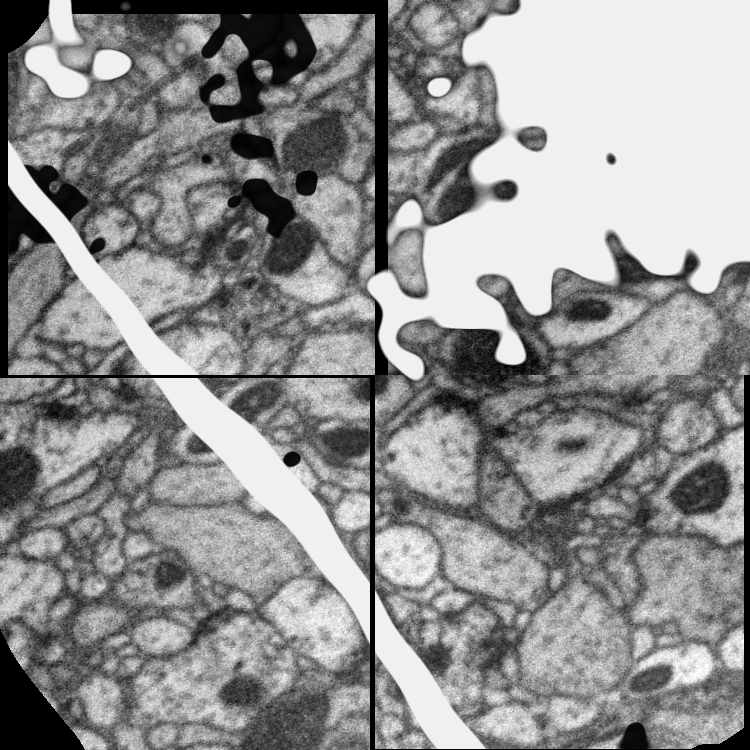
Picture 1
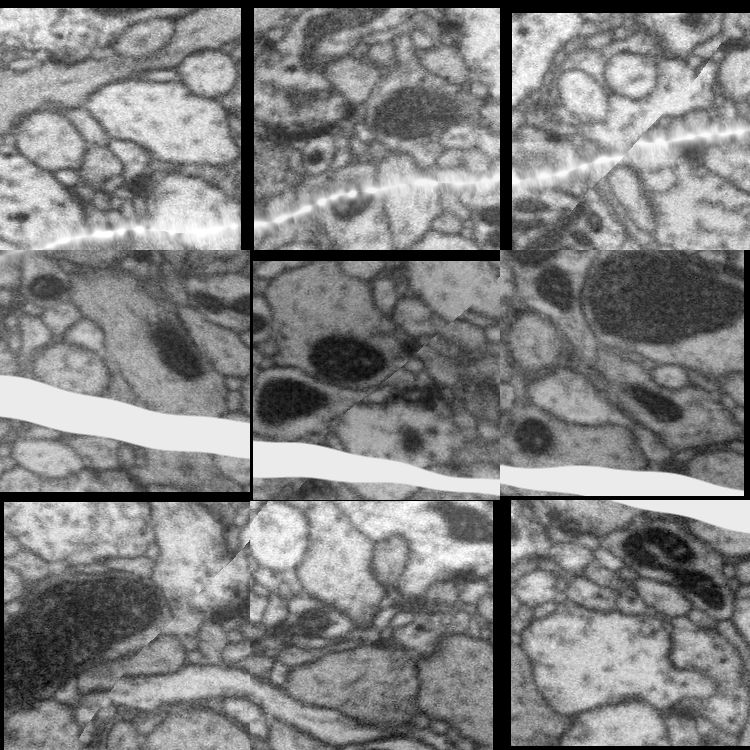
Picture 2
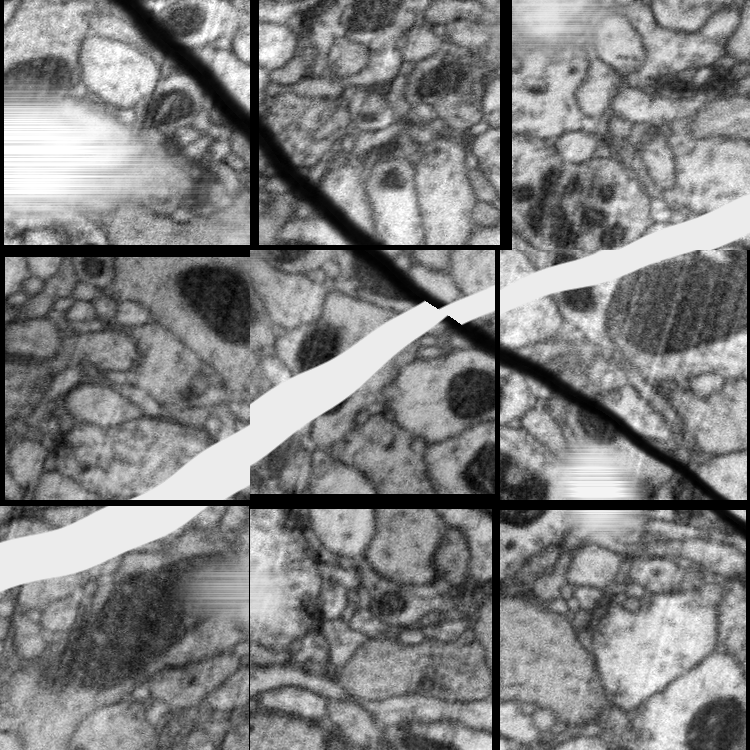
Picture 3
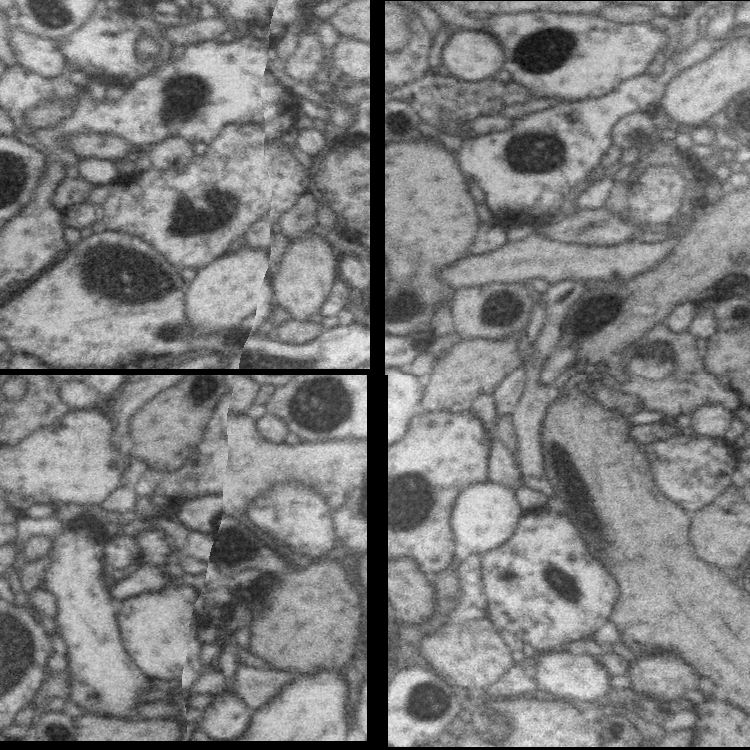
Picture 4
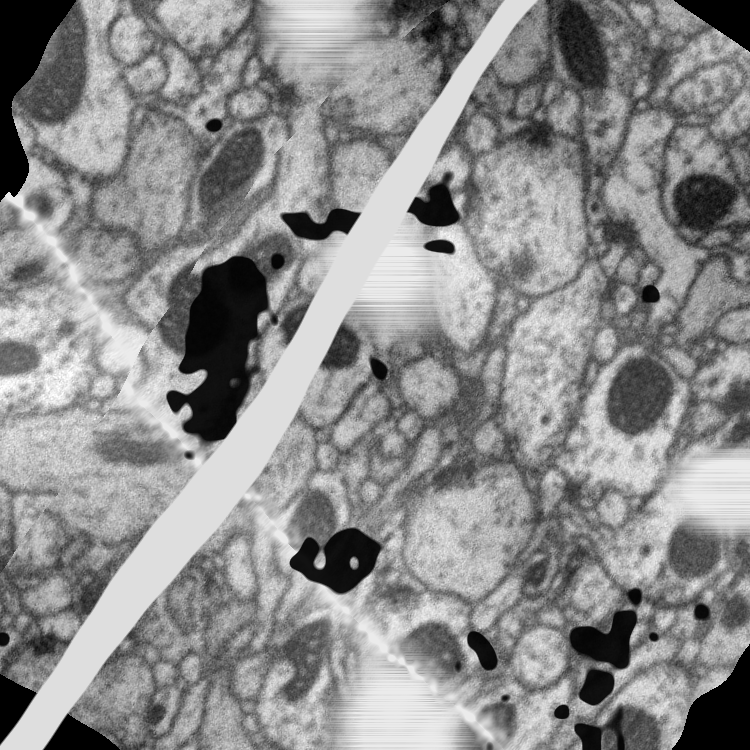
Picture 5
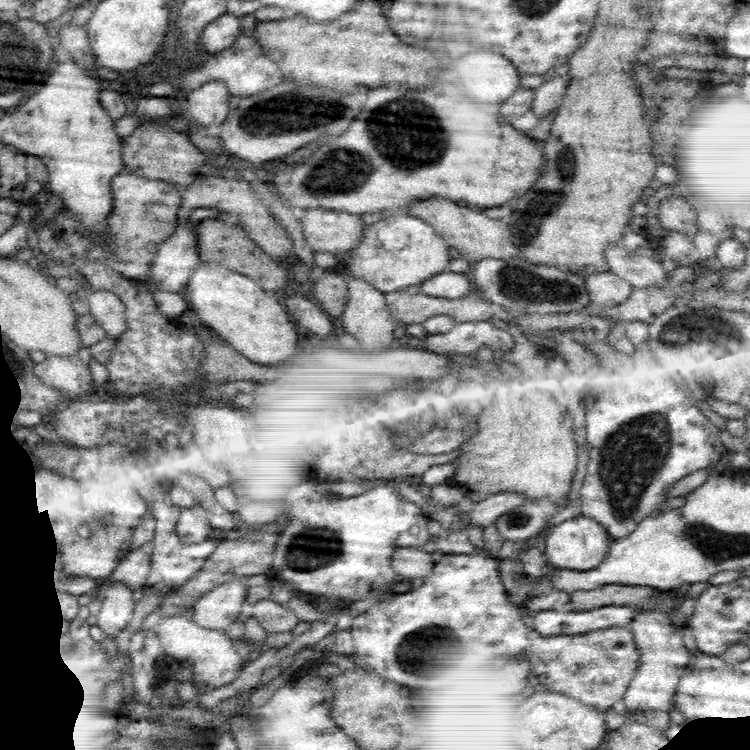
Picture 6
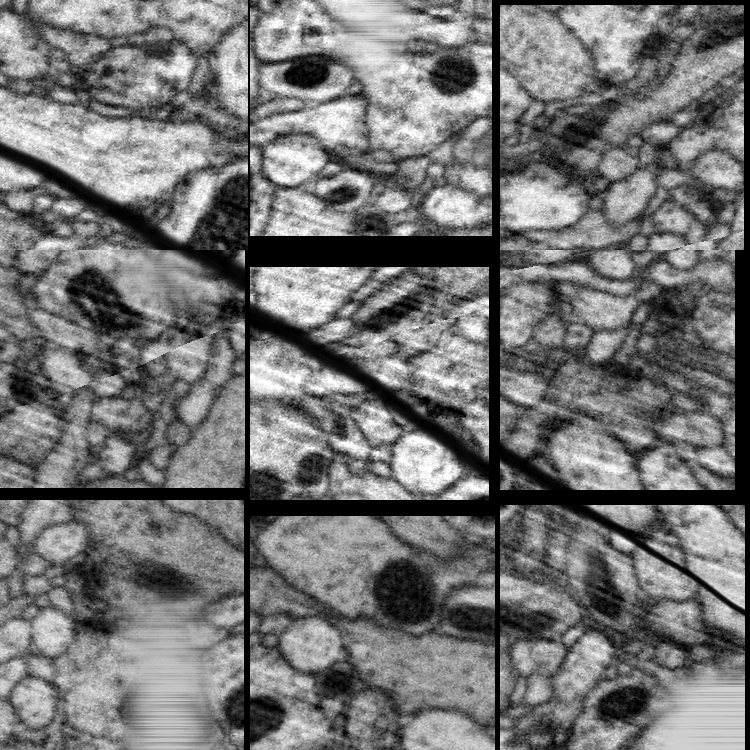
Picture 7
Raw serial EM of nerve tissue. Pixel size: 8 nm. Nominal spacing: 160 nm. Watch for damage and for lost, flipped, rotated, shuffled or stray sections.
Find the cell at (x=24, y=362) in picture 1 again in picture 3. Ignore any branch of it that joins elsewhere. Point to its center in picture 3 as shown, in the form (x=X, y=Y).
(x=122, y=76)

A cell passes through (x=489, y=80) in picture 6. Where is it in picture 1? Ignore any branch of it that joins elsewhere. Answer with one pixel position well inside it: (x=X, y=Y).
(x=409, y=557)

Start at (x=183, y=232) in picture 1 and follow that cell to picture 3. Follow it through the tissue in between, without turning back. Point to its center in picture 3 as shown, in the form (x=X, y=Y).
(x=417, y=44)

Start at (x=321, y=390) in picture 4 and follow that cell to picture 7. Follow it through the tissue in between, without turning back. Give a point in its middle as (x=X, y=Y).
(x=426, y=460)

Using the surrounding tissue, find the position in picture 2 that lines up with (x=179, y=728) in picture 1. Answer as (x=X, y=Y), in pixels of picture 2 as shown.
(x=21, y=542)

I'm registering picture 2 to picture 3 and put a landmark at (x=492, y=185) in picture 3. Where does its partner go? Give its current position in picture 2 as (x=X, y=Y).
(x=456, y=213)

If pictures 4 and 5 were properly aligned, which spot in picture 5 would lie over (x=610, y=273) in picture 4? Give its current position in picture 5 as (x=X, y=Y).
(x=271, y=631)

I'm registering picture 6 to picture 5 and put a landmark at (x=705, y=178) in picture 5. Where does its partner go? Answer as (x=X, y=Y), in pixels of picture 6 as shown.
(x=83, y=517)

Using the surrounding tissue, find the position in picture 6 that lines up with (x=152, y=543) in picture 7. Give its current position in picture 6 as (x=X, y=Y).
(x=661, y=124)

